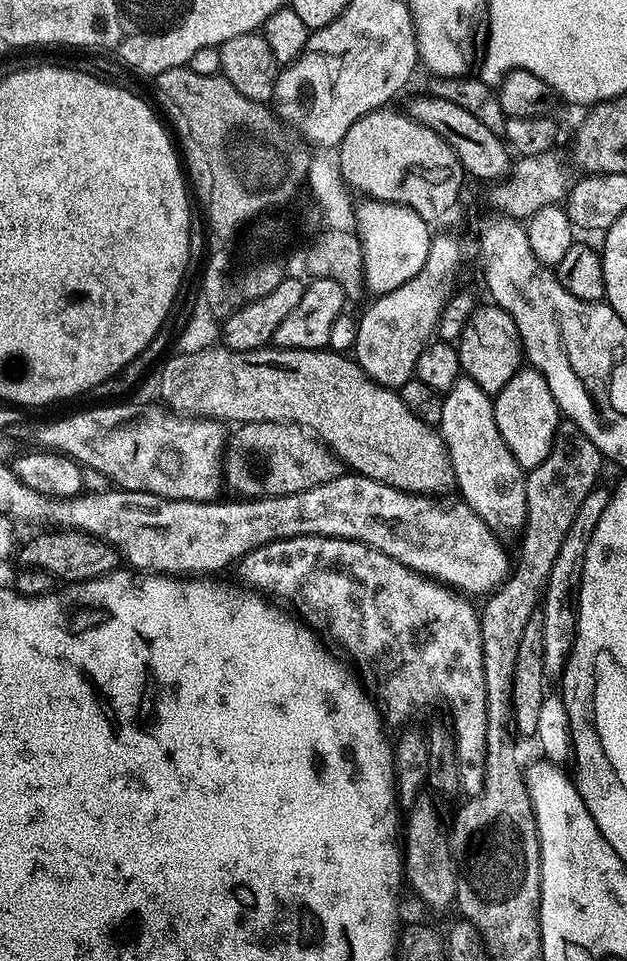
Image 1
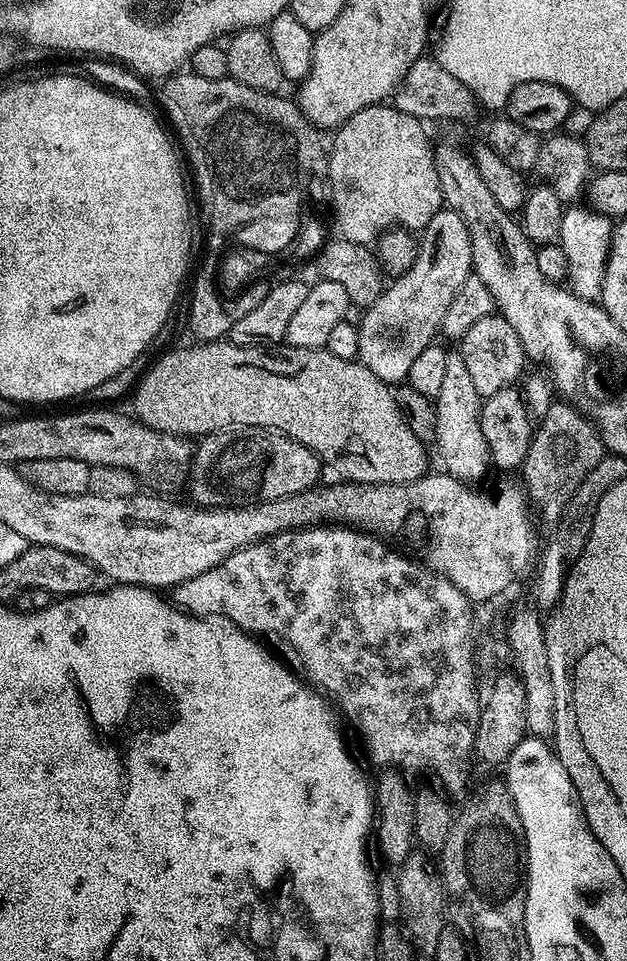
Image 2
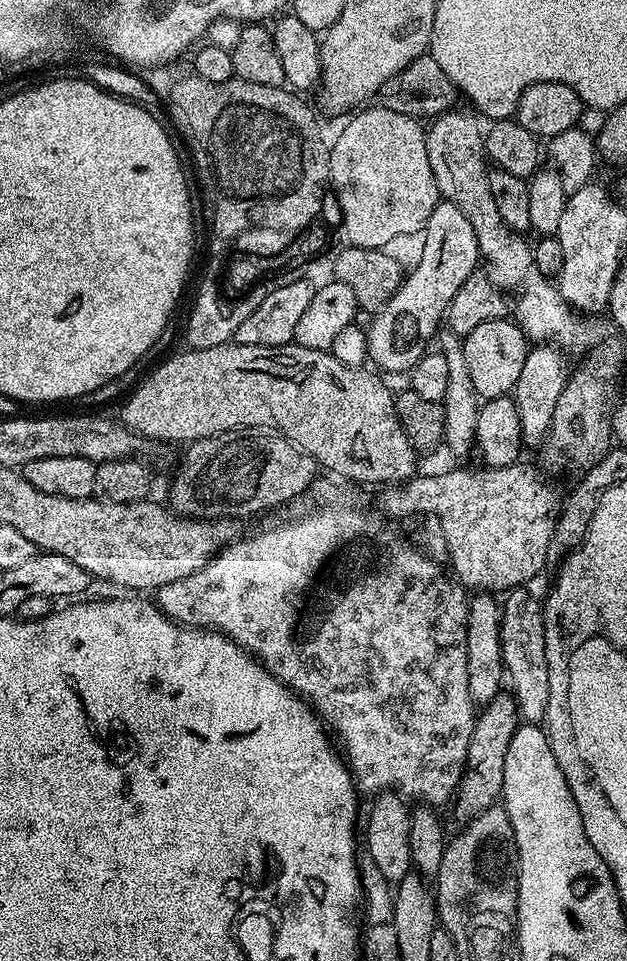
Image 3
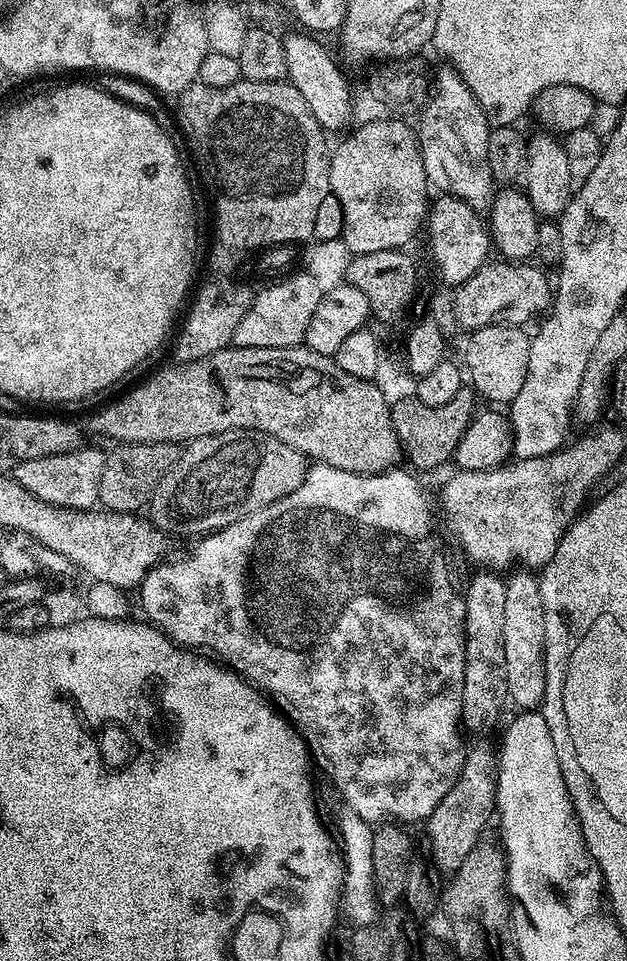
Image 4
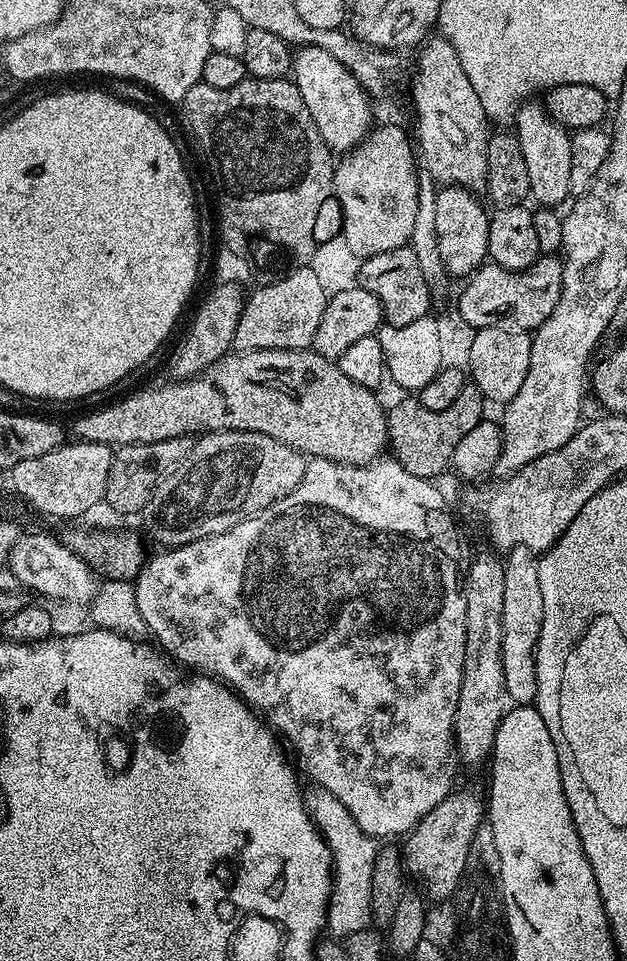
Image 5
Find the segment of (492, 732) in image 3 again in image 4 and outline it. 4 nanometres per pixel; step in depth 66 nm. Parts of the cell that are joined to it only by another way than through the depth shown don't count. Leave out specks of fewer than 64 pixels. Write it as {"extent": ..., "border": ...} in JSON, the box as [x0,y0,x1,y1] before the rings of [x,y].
{"extent":[426,740,498,874],"border":[[[480,740],[476,745],[469,747],[464,754],[464,765],[462,766],[462,774],[458,774],[458,782],[454,782],[454,786],[450,790],[450,794],[446,794],[446,798],[442,798],[442,802],[438,802],[438,806],[434,806],[434,814],[430,814],[426,821],[428,827],[428,840],[432,843],[432,856],[430,860],[433,865],[440,870],[441,873],[451,874],[456,872],[458,866],[465,861],[466,854],[470,852],[481,839],[484,827],[488,824],[488,819],[493,819],[496,812],[496,773],[498,771],[498,752],[488,740]]]}

